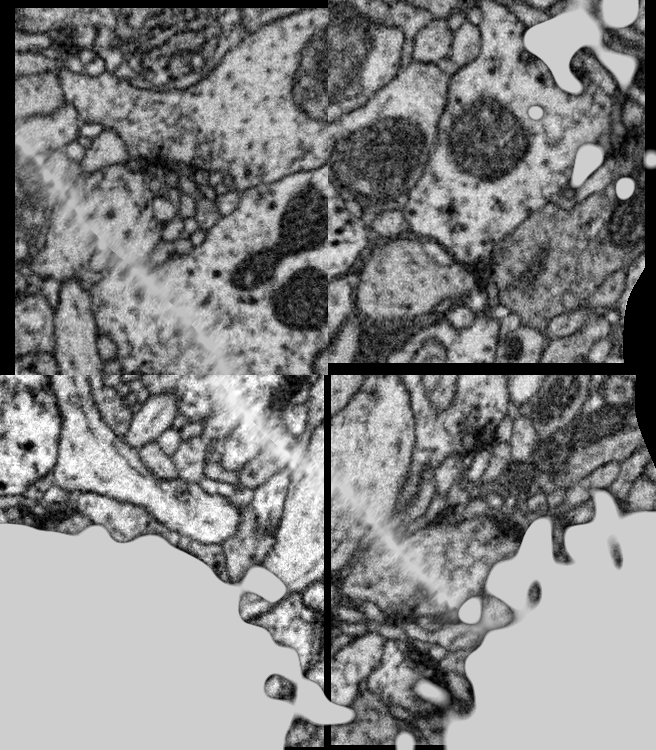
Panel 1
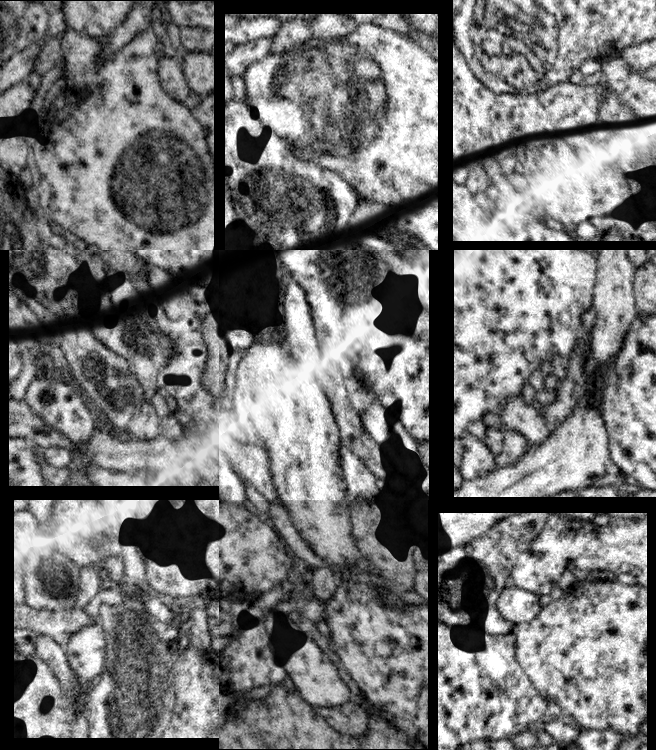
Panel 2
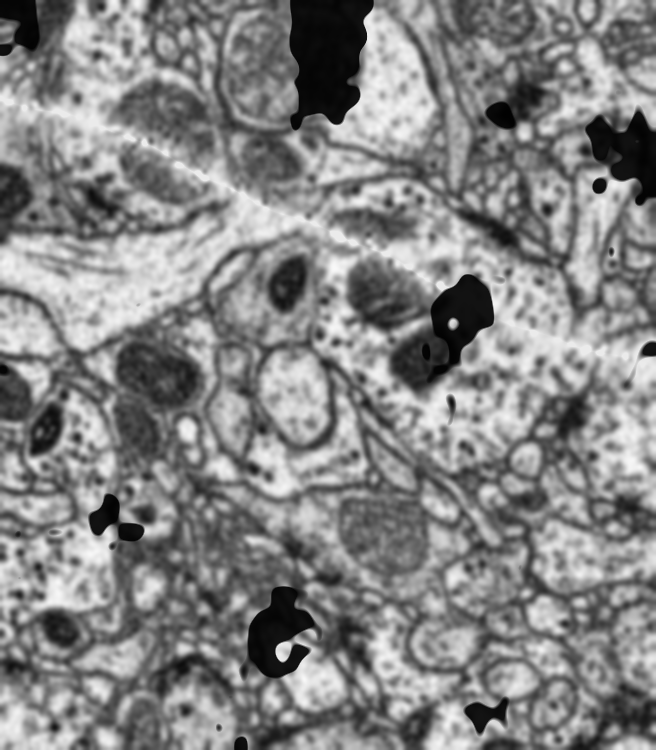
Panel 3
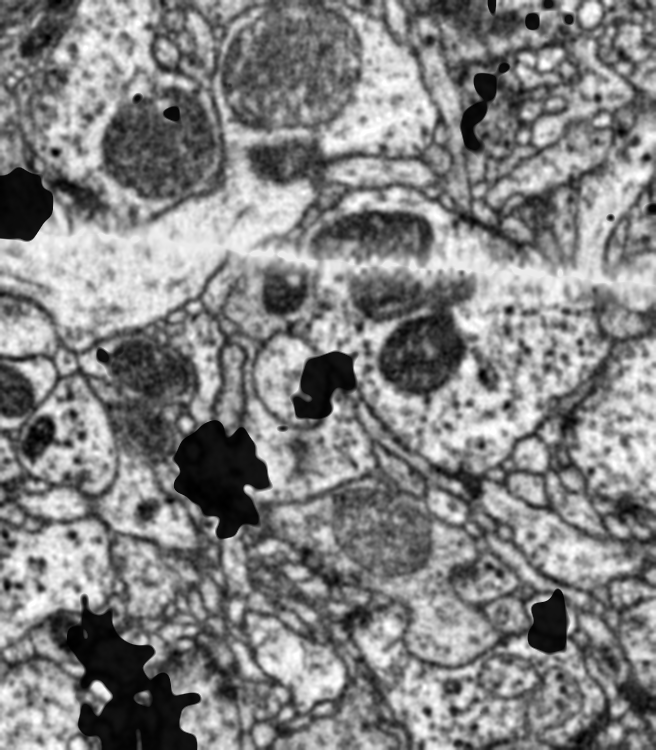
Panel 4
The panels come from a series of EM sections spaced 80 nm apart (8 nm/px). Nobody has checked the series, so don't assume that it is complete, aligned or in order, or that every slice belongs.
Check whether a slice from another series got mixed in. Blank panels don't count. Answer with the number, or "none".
none

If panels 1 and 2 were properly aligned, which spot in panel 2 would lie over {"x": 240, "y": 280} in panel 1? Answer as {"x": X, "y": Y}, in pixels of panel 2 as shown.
{"x": 415, "y": 252}

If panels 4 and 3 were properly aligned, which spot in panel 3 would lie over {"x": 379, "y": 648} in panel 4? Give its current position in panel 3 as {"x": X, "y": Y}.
{"x": 380, "y": 652}

